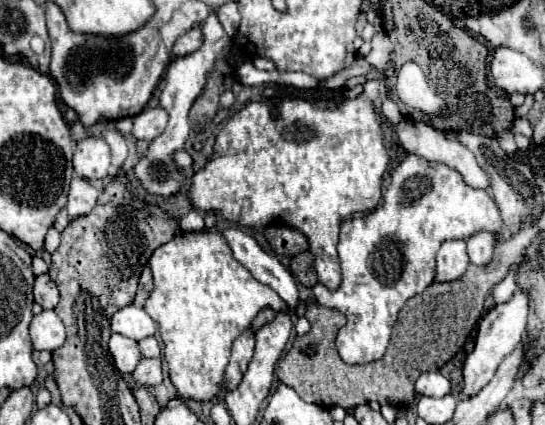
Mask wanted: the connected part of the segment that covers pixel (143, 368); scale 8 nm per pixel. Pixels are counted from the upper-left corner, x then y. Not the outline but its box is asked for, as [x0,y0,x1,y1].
[133,359,163,387]

